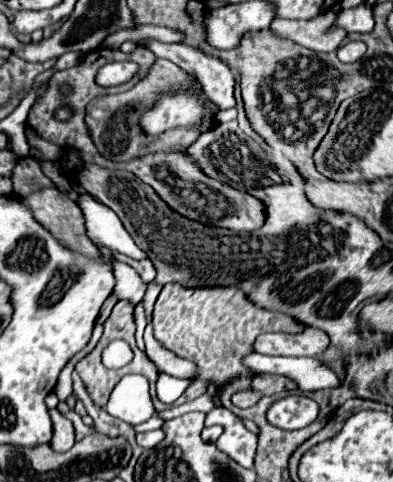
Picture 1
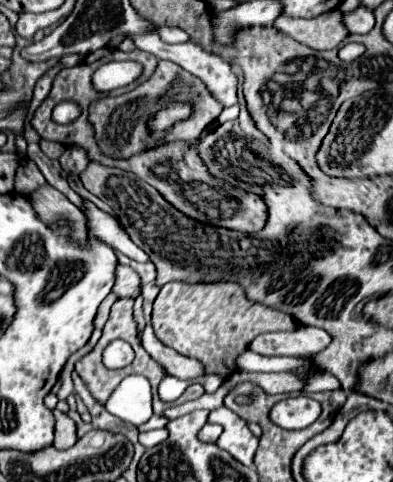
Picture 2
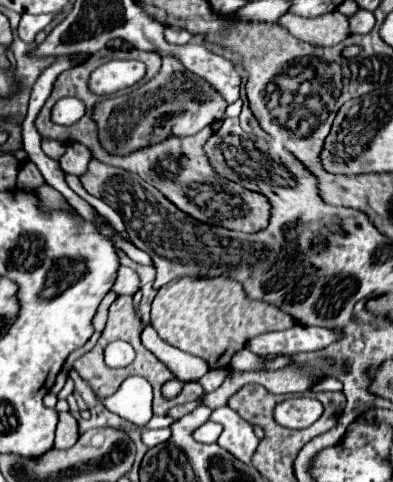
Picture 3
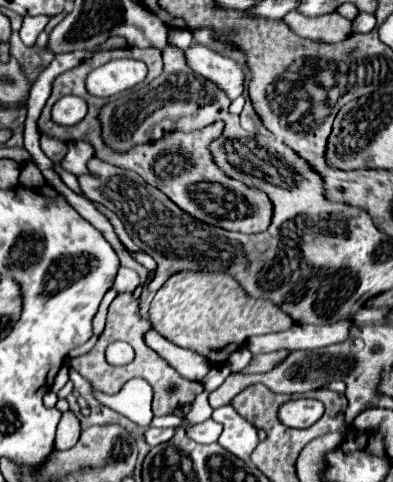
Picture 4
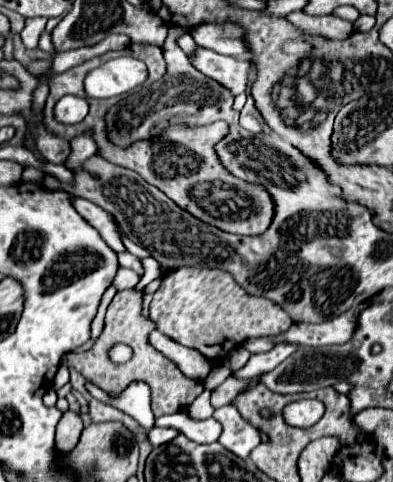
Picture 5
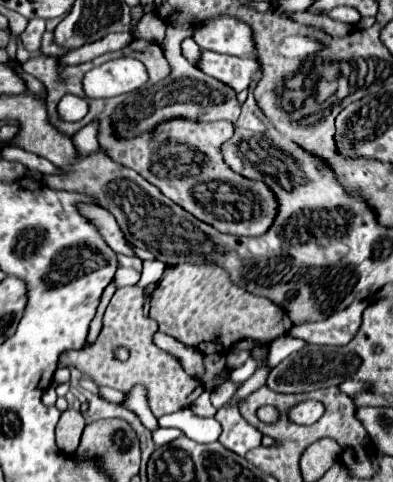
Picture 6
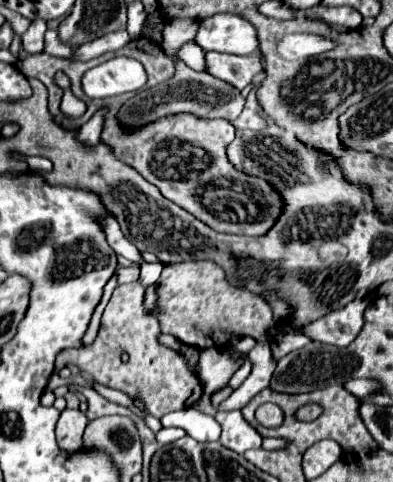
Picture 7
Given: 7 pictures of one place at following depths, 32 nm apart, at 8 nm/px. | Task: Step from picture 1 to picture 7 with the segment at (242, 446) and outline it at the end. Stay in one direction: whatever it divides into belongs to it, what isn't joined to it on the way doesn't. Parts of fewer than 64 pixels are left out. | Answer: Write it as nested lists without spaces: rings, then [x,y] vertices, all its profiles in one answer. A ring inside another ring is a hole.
[[[240,410],[218,412],[216,420],[222,426],[220,444],[224,448],[230,448],[230,450],[234,450],[238,454],[244,454],[250,448],[260,448],[262,436],[242,418]]]

